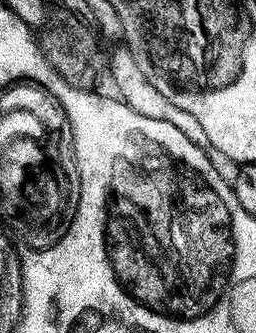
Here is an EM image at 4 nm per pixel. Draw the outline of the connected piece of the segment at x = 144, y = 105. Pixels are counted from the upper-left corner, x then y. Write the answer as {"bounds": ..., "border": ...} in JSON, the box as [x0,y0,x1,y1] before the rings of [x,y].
{"bounds":[112,48,240,184],"border":[[[120,48],[113,52],[112,78],[116,81],[117,92],[115,91],[115,93],[118,95],[119,101],[125,102],[131,110],[138,112],[138,116],[146,116],[146,120],[162,120],[166,124],[174,124],[174,128],[178,128],[178,132],[182,132],[182,136],[186,136],[186,140],[198,144],[198,148],[202,148],[202,152],[206,152],[210,164],[214,164],[218,176],[222,176],[222,180],[235,184],[240,175],[240,163],[230,160],[230,156],[226,156],[219,148],[214,148],[214,144],[210,144],[210,136],[206,136],[206,131],[202,129],[202,124],[198,124],[198,120],[194,120],[194,116],[190,116],[190,112],[182,112],[182,108],[170,104],[170,100],[166,100],[166,96],[162,96],[162,92],[158,92],[158,88],[154,88],[154,84],[150,84],[150,80],[146,80],[142,68],[138,68],[138,60],[134,60],[134,56],[127,48]]]}

